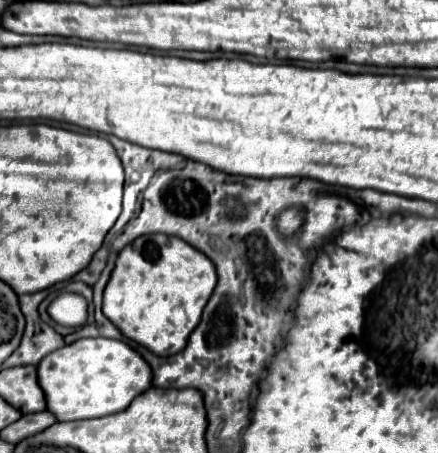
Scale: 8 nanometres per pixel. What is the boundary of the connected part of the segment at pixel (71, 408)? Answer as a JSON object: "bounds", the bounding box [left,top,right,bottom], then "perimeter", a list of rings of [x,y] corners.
{"bounds":[37,337,151,421],"perimeter":[[[91,337],[45,355],[37,365],[37,381],[45,393],[47,411],[51,411],[57,421],[93,419],[127,409],[133,397],[151,387],[151,367],[127,343]]]}

